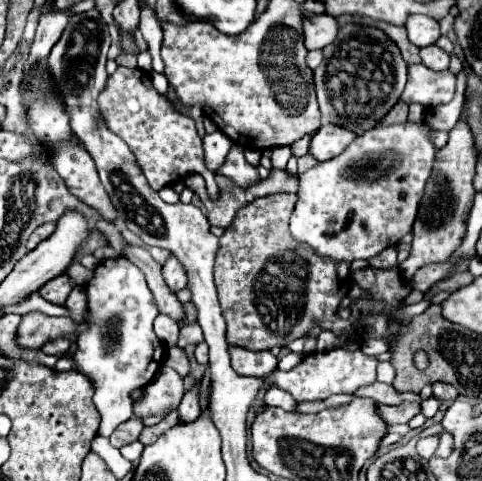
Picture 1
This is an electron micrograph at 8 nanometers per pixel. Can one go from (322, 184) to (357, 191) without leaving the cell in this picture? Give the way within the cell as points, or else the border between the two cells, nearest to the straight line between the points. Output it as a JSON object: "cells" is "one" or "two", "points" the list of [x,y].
{"cells":"one","points":[[339,187]]}

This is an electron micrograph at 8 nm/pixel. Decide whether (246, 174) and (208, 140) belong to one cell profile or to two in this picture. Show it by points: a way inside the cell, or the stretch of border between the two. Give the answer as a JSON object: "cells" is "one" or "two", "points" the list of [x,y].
{"cells":"two","points":[[217,173],[218,170],[221,168],[221,165],[224,165],[226,156],[228,156],[229,154],[229,149],[232,149],[232,146],[234,144]]}

